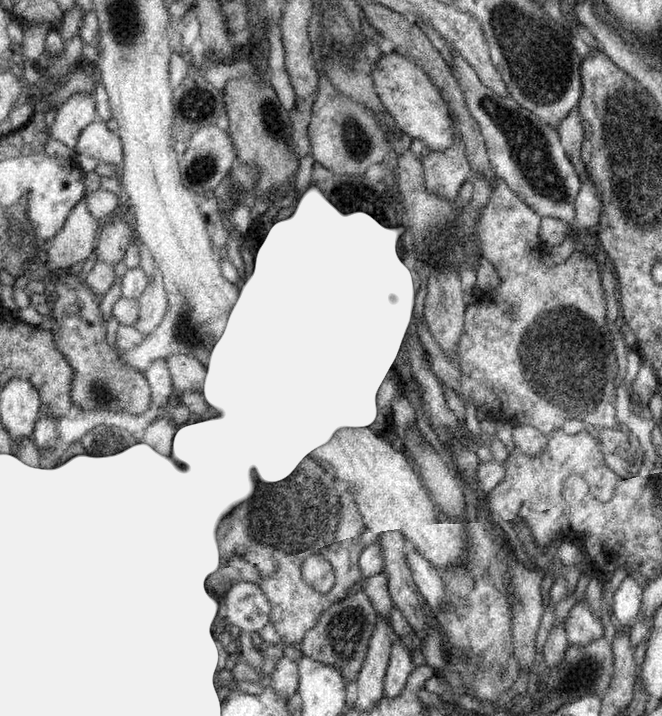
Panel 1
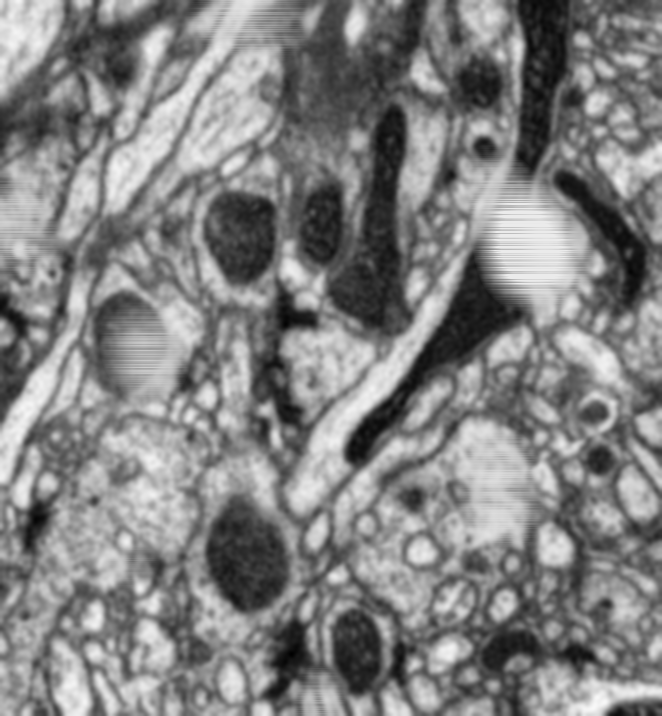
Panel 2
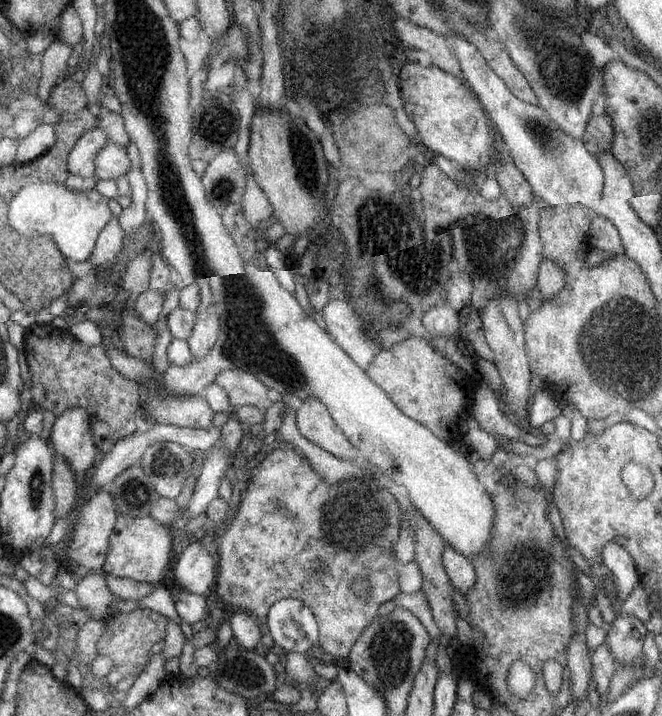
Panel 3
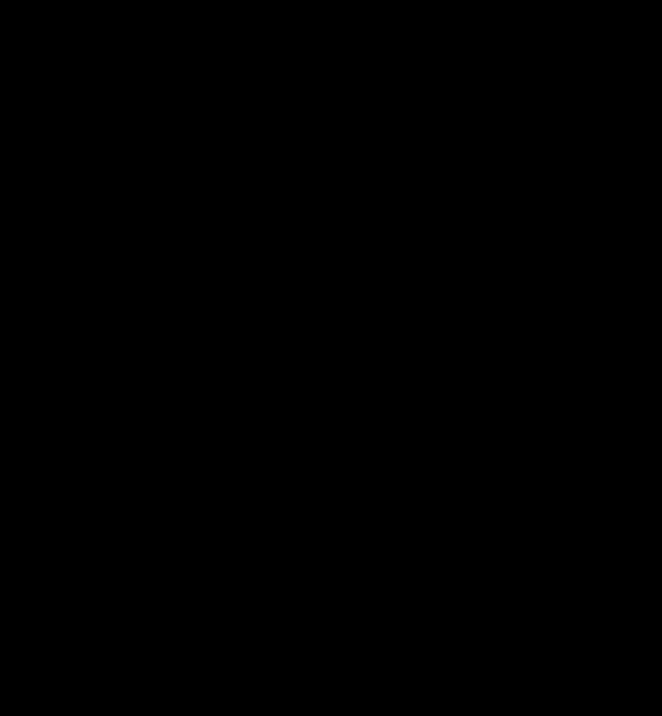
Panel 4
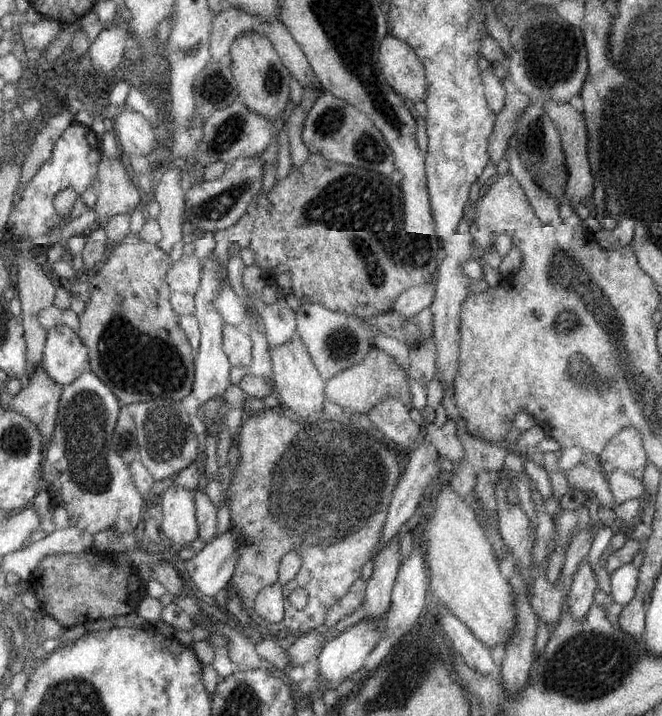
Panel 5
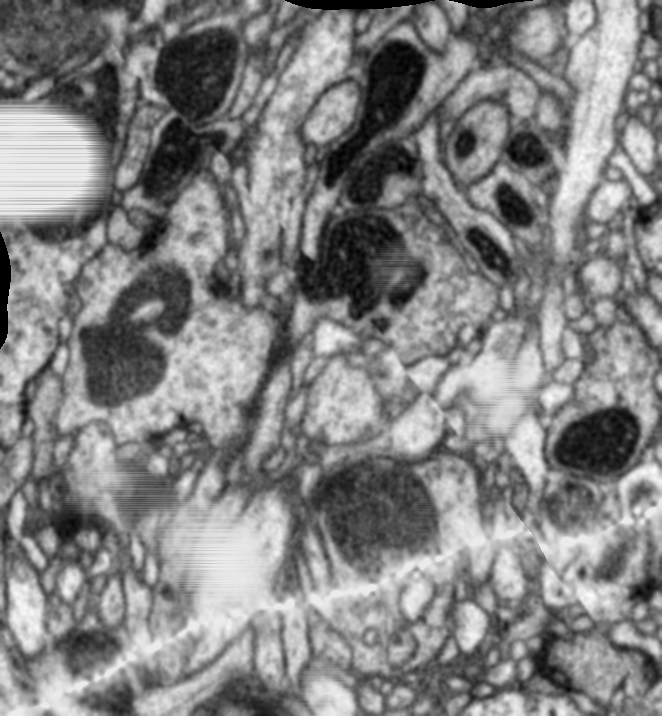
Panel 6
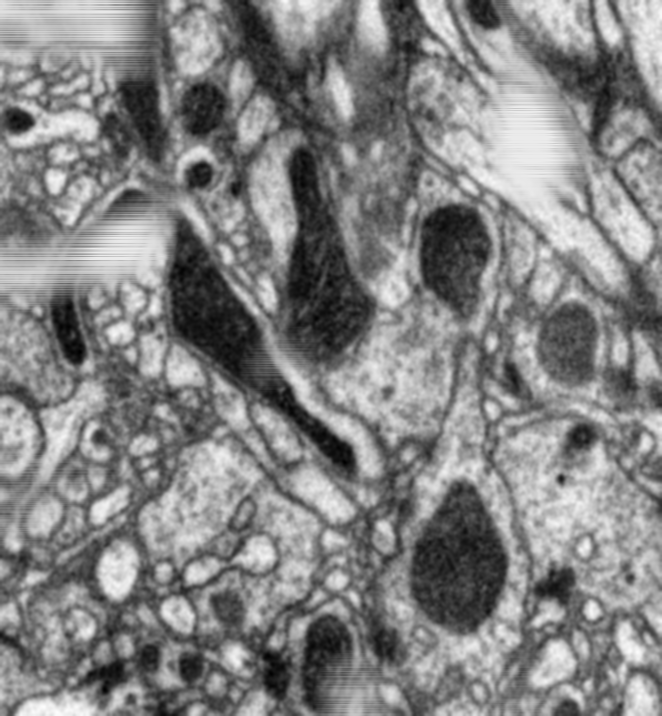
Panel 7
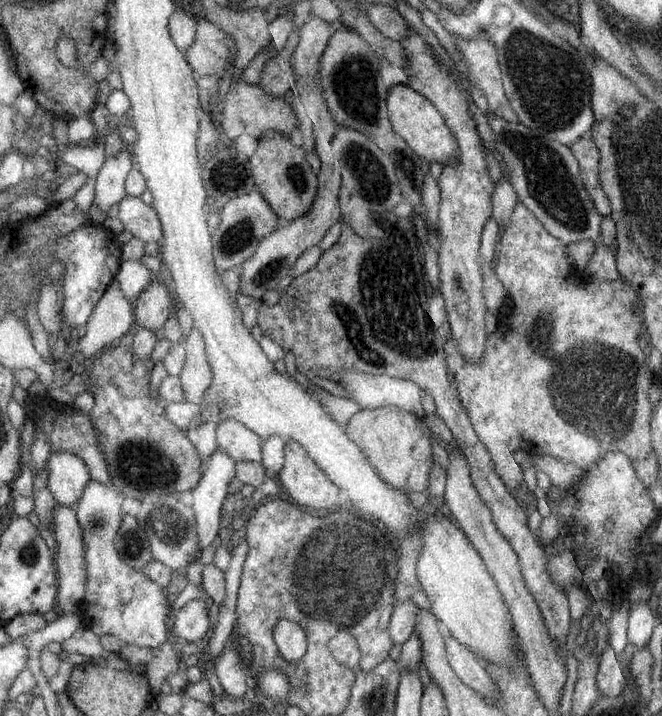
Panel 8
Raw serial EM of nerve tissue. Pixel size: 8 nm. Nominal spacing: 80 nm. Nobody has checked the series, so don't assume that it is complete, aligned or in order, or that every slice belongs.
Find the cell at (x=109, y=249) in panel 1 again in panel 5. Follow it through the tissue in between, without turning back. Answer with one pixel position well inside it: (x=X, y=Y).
(x=118, y=197)

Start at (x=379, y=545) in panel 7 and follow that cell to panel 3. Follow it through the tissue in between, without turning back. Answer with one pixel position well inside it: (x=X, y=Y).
(x=462, y=575)

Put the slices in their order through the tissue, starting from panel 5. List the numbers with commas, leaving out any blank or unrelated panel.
5, 6, 8, 1, 3, 2, 7

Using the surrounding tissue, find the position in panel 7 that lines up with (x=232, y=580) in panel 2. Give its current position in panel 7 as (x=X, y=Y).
(x=477, y=591)

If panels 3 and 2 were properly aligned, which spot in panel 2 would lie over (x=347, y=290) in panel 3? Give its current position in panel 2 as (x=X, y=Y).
(x=391, y=260)

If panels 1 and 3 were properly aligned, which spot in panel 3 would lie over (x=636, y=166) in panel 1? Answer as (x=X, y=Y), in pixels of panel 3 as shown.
(x=659, y=160)

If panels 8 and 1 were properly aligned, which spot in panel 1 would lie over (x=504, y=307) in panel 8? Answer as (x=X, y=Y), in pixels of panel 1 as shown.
(x=481, y=276)

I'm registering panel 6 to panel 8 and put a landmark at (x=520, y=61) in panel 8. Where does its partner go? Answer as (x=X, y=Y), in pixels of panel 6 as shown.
(x=227, y=55)

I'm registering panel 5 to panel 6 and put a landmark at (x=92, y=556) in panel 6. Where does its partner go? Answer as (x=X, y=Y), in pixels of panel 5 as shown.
(x=602, y=563)

